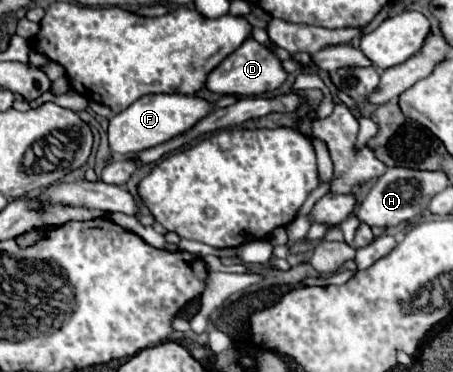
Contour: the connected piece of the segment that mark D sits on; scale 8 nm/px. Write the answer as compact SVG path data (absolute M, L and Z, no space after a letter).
M249 37L237 51L233 51L217 69L211 71L207 79L207 89L219 95L239 95L239 97L259 97L263 93L275 91L287 79L287 71L283 69L283 61L277 57L275 49L257 43Z

